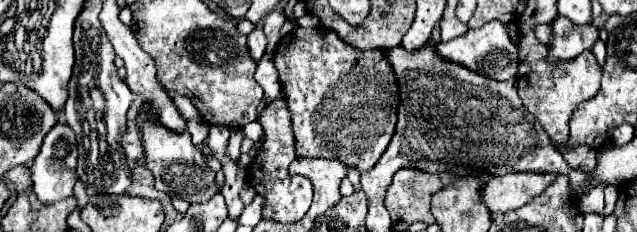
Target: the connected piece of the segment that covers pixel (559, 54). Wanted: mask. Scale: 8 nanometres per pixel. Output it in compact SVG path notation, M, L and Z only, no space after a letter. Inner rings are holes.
M557 17L551 21L553 39L547 43L547 59L549 63L555 61L571 61L579 53L593 47L599 39L595 25L575 25L565 17Z

